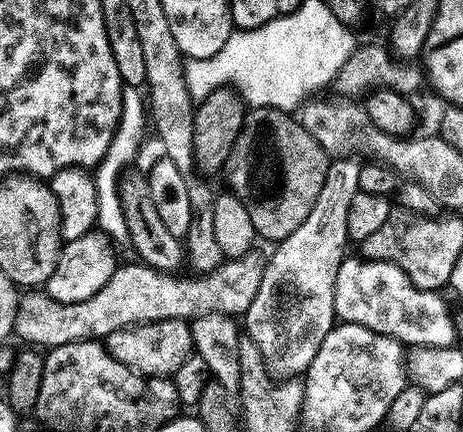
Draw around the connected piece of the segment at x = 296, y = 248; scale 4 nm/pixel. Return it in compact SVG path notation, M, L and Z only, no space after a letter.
M355 158L345 160L332 159L325 170L325 183L321 185L321 194L317 194L317 202L313 202L313 210L309 210L309 218L289 234L289 238L278 241L274 245L275 253L270 253L264 277L261 278L260 289L245 313L247 320L246 335L257 346L267 365L267 371L275 378L299 378L310 369L316 354L321 350L321 342L336 327L335 315L335 283L339 267L344 262L343 251L349 247L347 223L349 222L349 206L353 202L353 194L359 191L360 161Z

